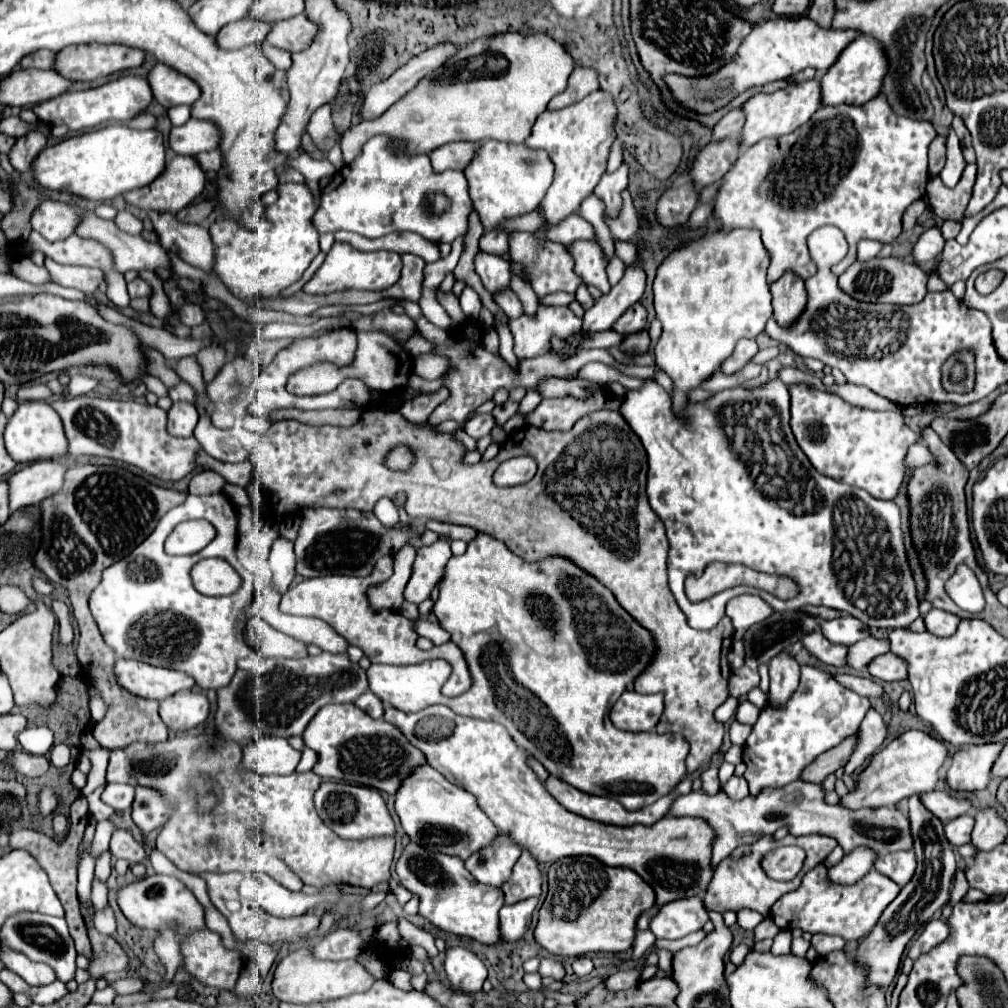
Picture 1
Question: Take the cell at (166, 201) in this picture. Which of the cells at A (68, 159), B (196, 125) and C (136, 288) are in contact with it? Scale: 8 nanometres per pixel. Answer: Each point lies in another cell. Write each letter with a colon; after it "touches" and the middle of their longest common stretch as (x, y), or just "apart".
A: touches (148, 183)
B: touches (183, 154)
C: apart

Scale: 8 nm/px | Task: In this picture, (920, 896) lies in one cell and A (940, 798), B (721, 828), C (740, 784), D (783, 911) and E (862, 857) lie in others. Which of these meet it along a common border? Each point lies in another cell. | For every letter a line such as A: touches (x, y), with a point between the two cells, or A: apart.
A: touches (930, 811)
B: touches (909, 828)
C: apart
D: touches (881, 914)
E: apart

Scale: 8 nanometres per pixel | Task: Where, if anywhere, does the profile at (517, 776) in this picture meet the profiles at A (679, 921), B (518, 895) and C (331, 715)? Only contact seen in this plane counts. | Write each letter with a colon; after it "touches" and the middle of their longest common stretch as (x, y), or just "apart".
A: touches (682, 897)
B: touches (532, 855)
C: touches (407, 739)

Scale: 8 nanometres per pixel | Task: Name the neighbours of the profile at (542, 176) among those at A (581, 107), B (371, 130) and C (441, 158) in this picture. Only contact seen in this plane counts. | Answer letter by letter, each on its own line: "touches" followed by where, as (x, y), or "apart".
A: touches (552, 164)
B: touches (503, 141)
C: touches (474, 157)

